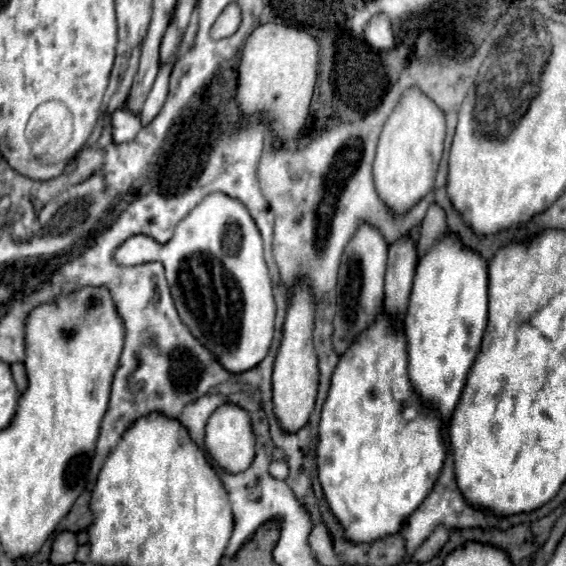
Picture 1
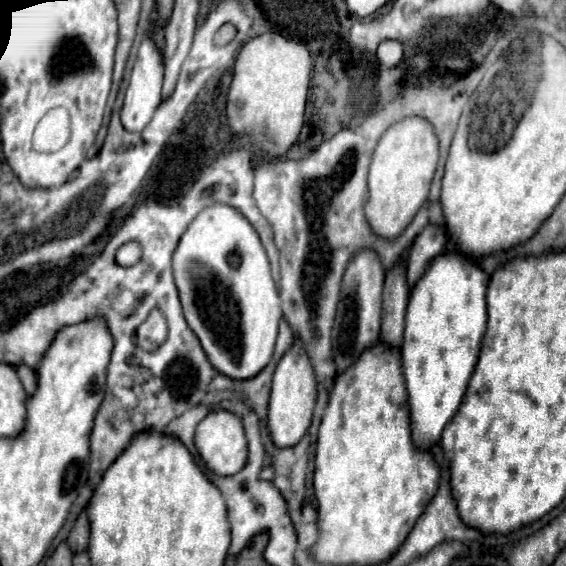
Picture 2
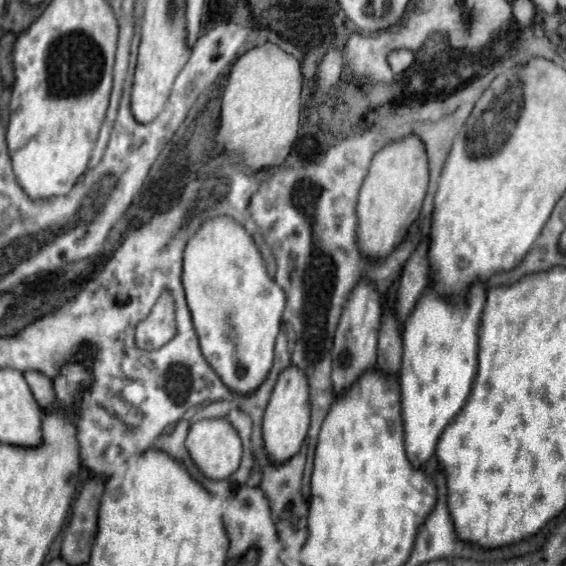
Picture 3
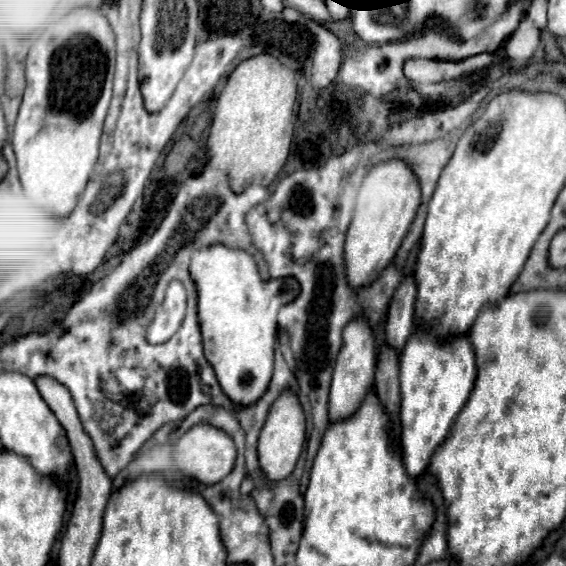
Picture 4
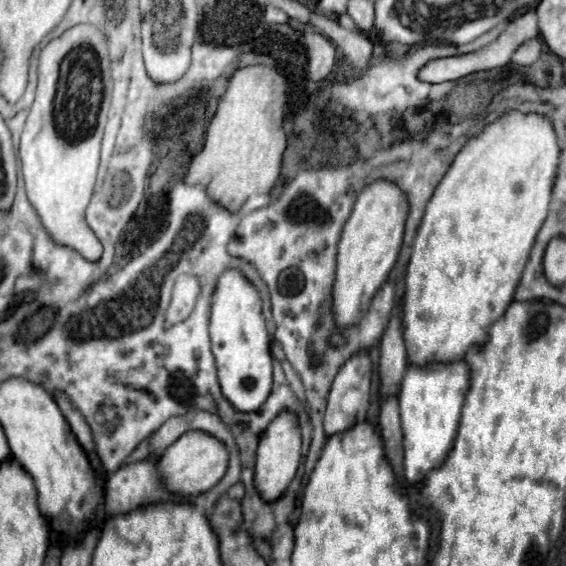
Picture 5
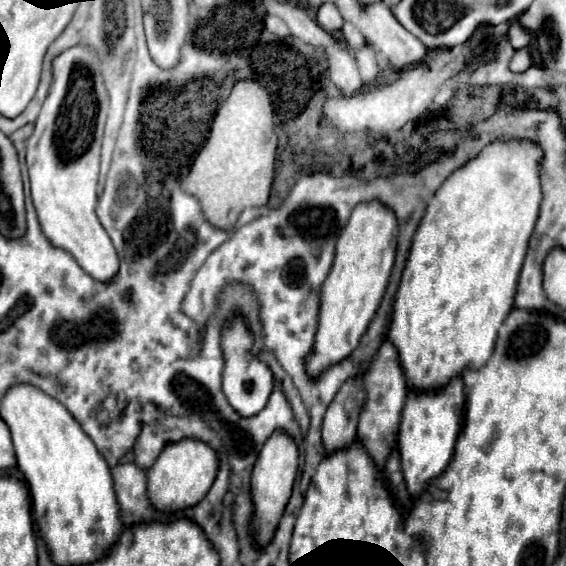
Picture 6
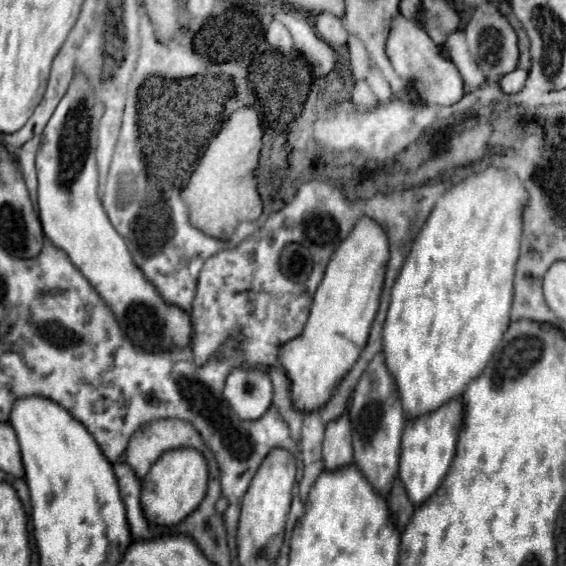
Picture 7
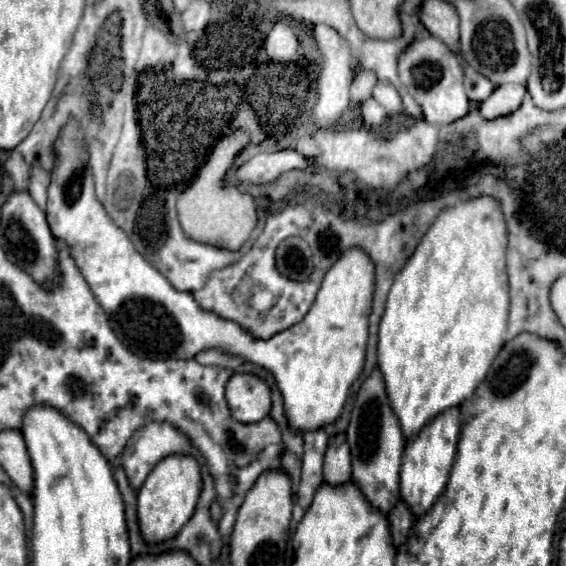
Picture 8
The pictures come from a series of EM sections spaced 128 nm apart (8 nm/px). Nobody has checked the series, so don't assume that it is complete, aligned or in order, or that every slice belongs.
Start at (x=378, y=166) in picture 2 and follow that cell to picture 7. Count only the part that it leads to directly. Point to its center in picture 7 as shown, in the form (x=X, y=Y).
(x=337, y=331)

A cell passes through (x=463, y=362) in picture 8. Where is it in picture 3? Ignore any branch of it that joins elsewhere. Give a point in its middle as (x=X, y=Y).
(x=514, y=158)

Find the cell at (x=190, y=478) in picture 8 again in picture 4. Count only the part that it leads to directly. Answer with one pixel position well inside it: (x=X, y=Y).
(x=207, y=454)

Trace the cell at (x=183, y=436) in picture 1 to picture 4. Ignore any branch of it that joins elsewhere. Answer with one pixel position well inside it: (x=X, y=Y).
(x=160, y=552)

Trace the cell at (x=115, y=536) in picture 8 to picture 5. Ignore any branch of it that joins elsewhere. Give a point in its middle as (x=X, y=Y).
(x=38, y=438)

